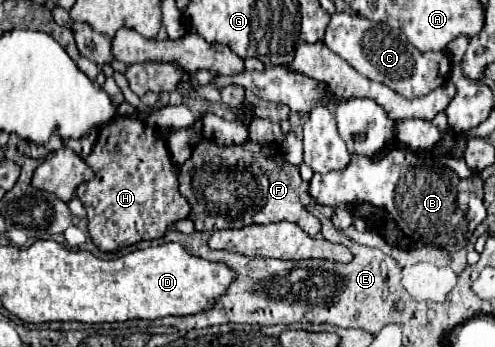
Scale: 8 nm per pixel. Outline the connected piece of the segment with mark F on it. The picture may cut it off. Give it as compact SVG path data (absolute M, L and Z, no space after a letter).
M200 141L188 161L178 171L180 193L190 203L188 219L198 231L216 229L240 229L252 223L298 223L304 233L316 237L320 233L320 221L306 211L300 195L308 191L308 183L302 181L298 167L290 165L280 149L280 155L272 153L264 145L248 141L244 145L220 147L214 141Z

